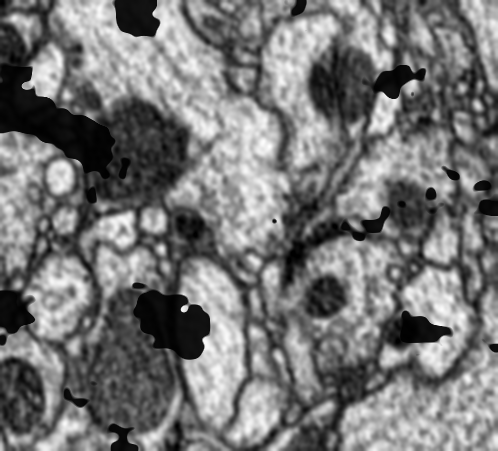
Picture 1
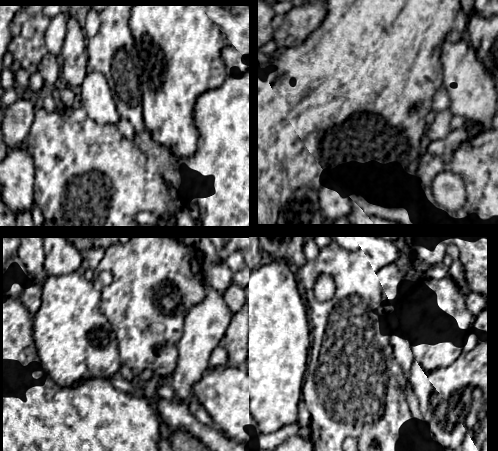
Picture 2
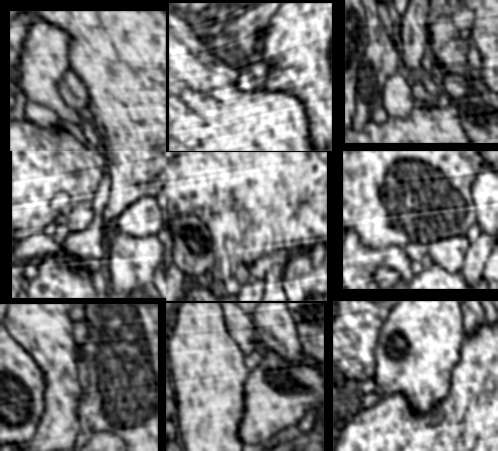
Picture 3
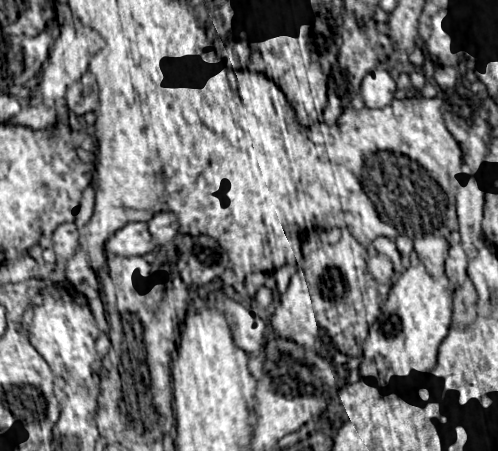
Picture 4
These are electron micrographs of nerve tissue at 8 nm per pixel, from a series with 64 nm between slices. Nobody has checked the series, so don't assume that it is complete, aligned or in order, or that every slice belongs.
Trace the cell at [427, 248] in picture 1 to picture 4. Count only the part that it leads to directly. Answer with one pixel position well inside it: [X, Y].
[432, 252]

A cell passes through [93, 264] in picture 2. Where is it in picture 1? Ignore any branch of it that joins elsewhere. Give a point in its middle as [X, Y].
[410, 248]

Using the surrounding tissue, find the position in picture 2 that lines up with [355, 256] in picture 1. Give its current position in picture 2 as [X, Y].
[142, 258]

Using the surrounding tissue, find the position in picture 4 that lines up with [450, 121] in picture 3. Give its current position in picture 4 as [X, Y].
[434, 111]

